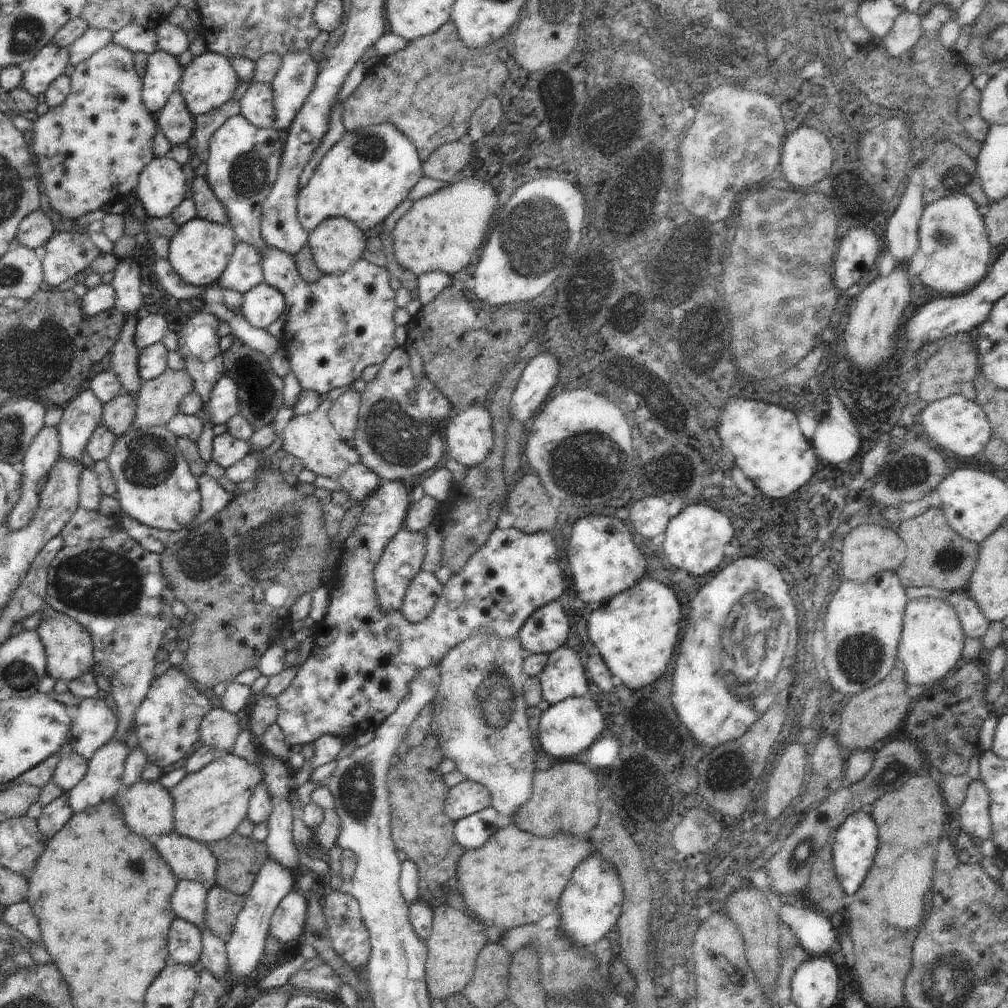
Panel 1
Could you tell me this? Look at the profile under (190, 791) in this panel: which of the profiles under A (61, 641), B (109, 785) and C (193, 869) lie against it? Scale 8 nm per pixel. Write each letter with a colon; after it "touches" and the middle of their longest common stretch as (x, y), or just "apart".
A: apart
B: apart
C: touches (190, 838)

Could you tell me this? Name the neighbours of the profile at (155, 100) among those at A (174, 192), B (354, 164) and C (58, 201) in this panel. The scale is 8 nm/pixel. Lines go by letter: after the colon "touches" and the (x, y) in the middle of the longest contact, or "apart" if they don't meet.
A: apart
B: apart
C: touches (142, 97)

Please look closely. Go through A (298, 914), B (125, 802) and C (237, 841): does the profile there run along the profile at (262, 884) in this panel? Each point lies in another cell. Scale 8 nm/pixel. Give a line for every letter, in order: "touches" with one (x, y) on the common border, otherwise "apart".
A: touches (275, 909)
B: apart
C: touches (255, 875)

